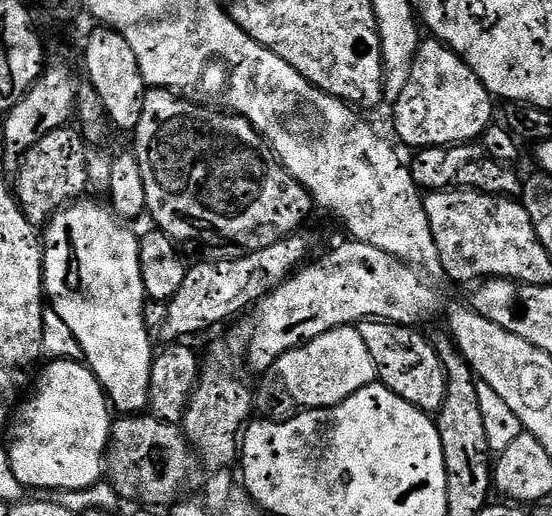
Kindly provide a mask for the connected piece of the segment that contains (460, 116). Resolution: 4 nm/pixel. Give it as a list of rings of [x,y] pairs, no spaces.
[[[435,37],[421,42],[412,72],[402,93],[394,100],[396,135],[411,149],[451,147],[479,140],[493,122],[494,97],[456,52]]]

